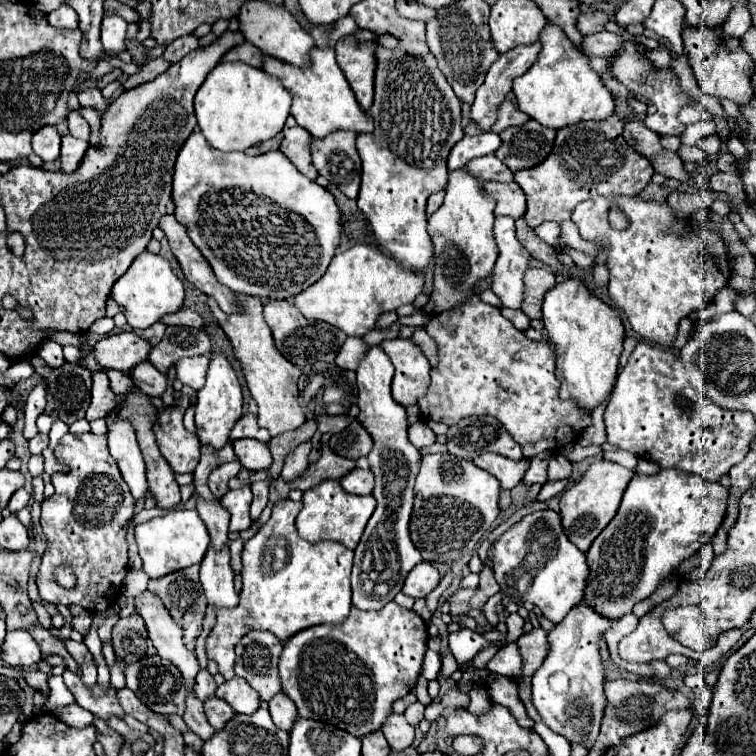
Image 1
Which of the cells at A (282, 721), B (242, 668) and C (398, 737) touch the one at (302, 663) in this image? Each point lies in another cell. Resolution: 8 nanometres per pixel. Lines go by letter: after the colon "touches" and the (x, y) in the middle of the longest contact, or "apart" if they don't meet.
A: touches (292, 702)
B: touches (277, 668)
C: touches (385, 720)

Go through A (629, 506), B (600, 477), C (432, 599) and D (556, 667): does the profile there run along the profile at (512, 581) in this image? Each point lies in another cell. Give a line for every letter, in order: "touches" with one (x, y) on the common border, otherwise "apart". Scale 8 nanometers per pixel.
A: touches (586, 577)
B: touches (567, 536)
C: apart
D: touches (568, 612)

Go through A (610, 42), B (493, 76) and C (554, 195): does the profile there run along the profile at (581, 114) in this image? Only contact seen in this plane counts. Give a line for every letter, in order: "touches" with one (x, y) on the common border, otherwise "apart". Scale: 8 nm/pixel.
A: touches (583, 52)
B: touches (530, 67)
C: touches (585, 120)

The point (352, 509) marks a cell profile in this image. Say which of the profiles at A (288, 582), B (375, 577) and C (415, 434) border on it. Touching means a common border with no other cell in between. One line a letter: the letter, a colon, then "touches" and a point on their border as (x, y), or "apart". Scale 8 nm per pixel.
A: touches (319, 540)
B: touches (368, 520)
C: apart

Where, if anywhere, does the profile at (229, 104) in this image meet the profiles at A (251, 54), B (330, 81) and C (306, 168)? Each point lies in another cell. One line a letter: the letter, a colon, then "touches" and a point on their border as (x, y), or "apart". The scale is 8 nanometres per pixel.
A: touches (242, 62)
B: touches (283, 85)
C: touches (284, 123)

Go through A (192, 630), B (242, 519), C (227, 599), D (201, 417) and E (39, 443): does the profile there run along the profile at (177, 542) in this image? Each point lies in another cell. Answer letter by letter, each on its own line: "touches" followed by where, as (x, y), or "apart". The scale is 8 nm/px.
A: touches (174, 571)
B: apart
C: touches (204, 554)
D: apart
E: apart

